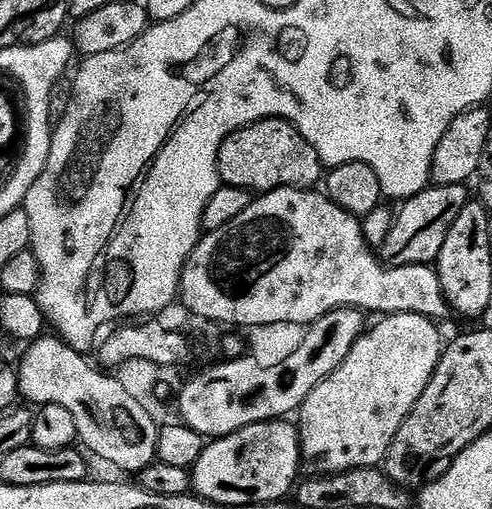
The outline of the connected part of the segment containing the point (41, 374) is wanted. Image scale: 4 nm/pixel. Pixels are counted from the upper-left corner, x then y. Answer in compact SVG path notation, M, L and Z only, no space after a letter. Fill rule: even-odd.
M54 333L39 335L27 347L30 348L23 353L22 360L16 363L18 394L23 400L25 398L31 399L34 405L44 403L64 405L64 409L68 409L68 413L72 413L72 421L76 421L81 446L91 456L93 456L92 454L99 455L104 462L111 463L114 467L136 469L153 463L158 449L158 427L153 419L150 419L148 413L144 411L143 406L120 385L119 381L114 379L113 374L106 372L105 375L100 368L93 367L85 359L87 356L83 352L77 351L75 347L70 347Z

